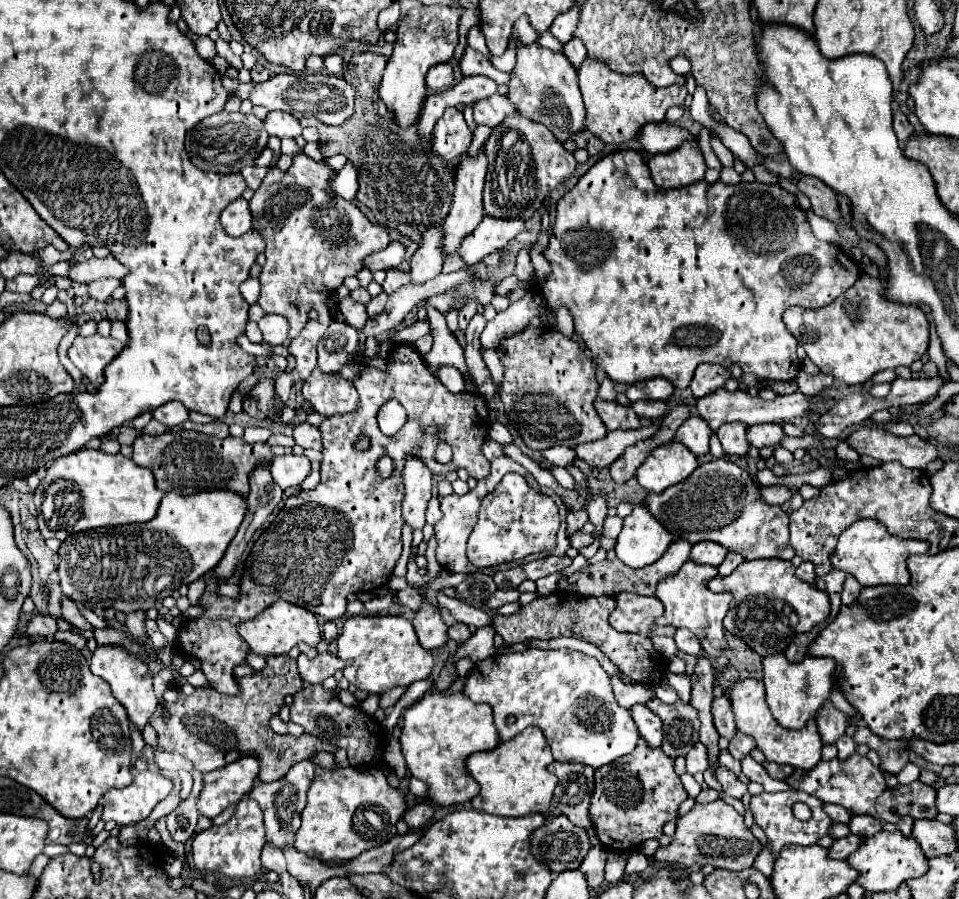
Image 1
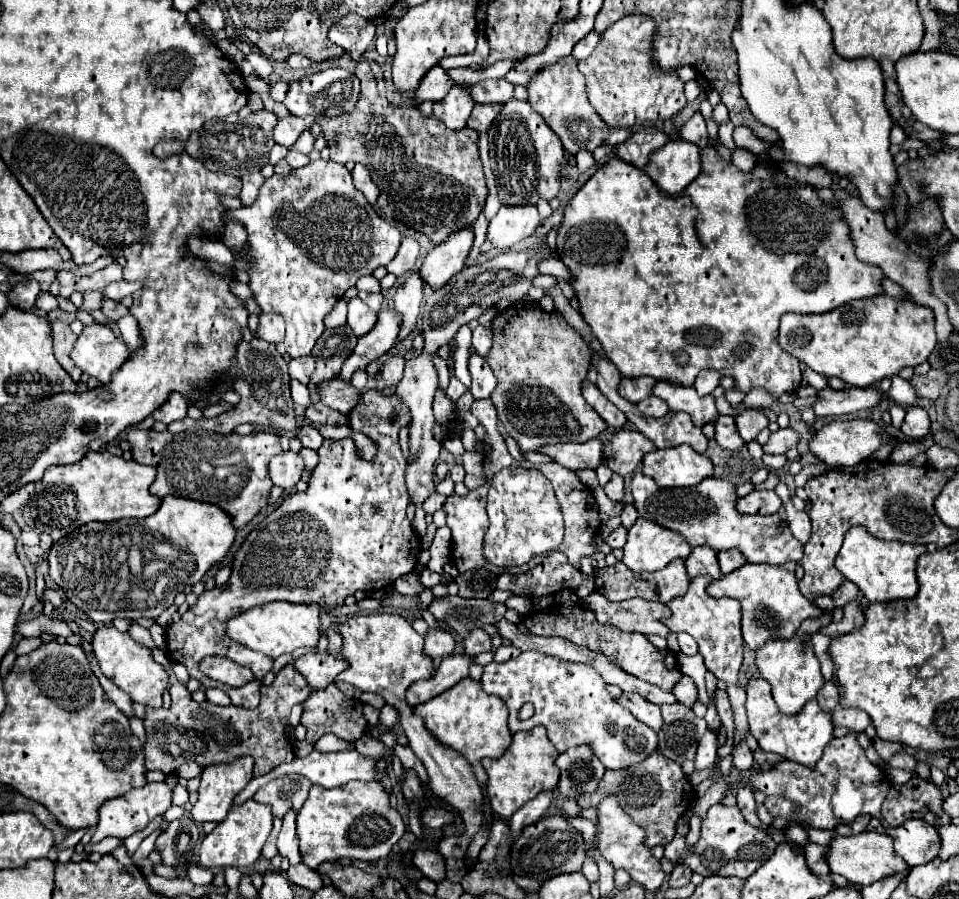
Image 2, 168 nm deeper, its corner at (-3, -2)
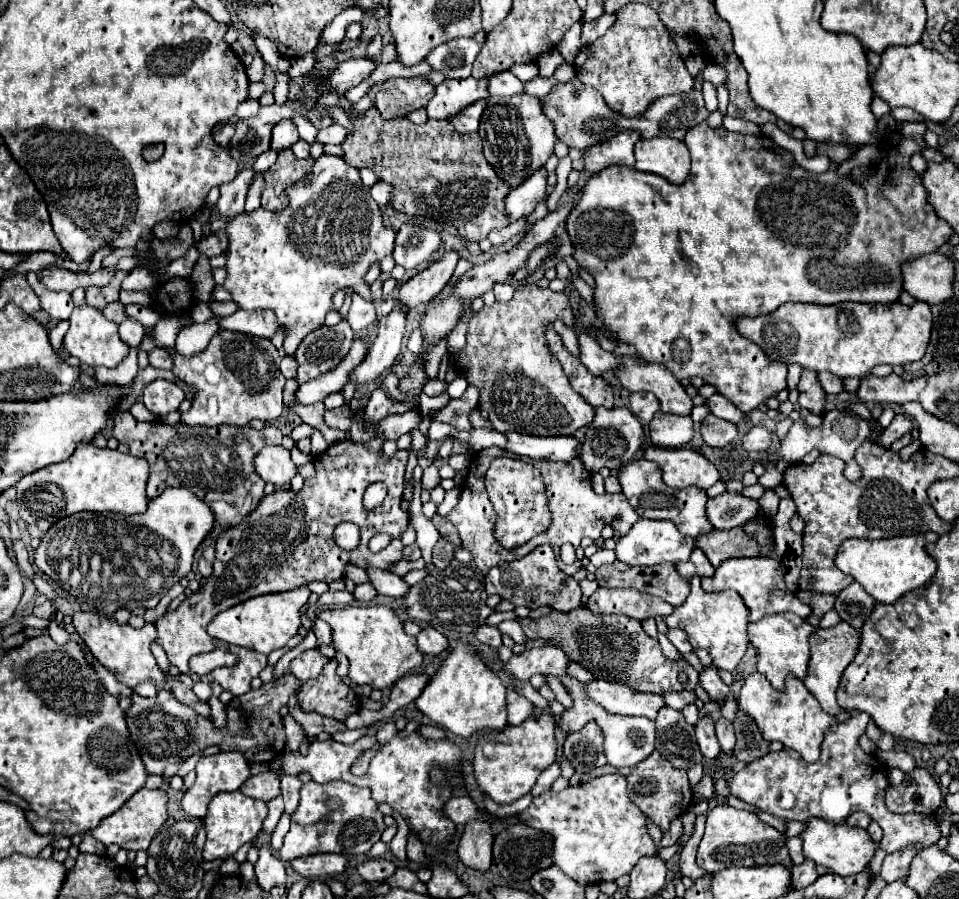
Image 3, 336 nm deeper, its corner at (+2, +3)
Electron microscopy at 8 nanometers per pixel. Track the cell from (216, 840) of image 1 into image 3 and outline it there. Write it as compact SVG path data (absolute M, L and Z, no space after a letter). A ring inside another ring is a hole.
M240 790L216 794L208 806L208 814L204 816L204 826L206 826L208 836L206 836L202 858L204 860L226 860L232 854L236 854L236 850L242 844L252 842L260 834L266 814L268 814L268 808L262 800L244 796Z

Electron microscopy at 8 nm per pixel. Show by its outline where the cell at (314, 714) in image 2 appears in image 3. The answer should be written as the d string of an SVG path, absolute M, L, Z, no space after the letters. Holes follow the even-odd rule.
M330 660L316 680L308 680L302 684L296 696L304 712L318 712L322 716L344 722L346 716L360 710L360 700L356 692L340 680L340 676L336 674L336 666L338 662Z

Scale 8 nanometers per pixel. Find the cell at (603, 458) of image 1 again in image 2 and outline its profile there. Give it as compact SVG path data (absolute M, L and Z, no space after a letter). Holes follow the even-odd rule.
M589 439L585 443L561 443L561 445L543 445L541 455L551 457L551 461L579 471L579 469L597 469L601 465L603 443L599 439Z

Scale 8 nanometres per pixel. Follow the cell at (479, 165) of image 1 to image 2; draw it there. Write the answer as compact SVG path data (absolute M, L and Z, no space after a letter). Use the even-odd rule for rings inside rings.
M473 227L453 233L441 245L435 245L427 257L423 259L423 267L419 271L421 279L431 289L441 289L453 275L457 275L465 267L465 259L473 245Z

